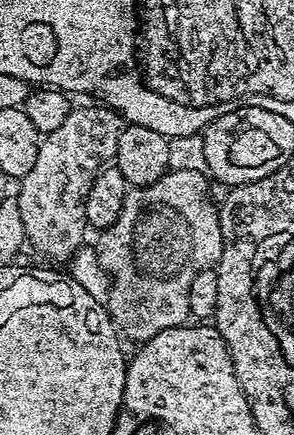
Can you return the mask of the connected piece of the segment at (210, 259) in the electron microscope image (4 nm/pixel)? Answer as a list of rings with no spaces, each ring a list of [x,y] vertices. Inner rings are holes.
[[[171,169],[157,181],[153,181],[153,185],[131,187],[125,203],[121,205],[117,221],[113,221],[113,225],[109,225],[106,231],[98,236],[100,265],[110,279],[105,306],[124,340],[132,339],[135,345],[142,345],[157,333],[184,326],[188,322],[193,277],[214,268],[223,248],[219,212],[216,204],[211,204],[207,183],[209,184],[208,176],[202,171]]]

